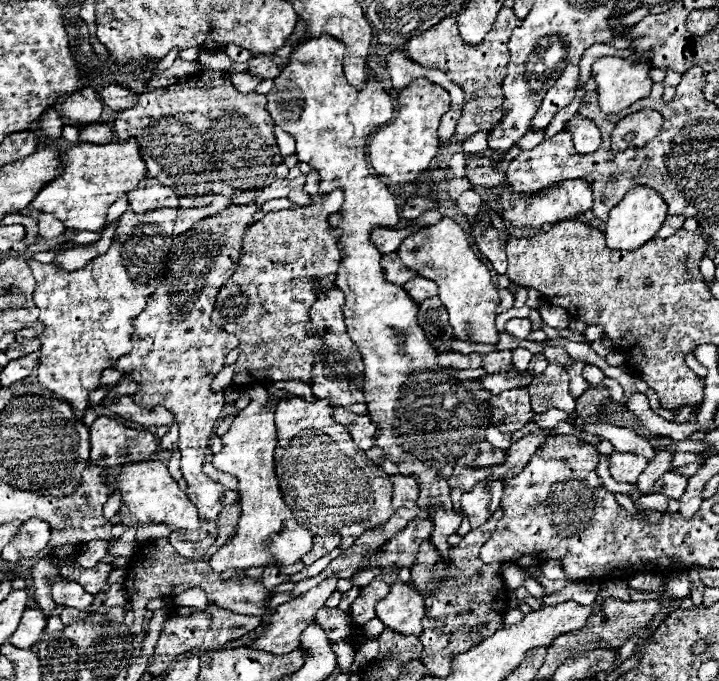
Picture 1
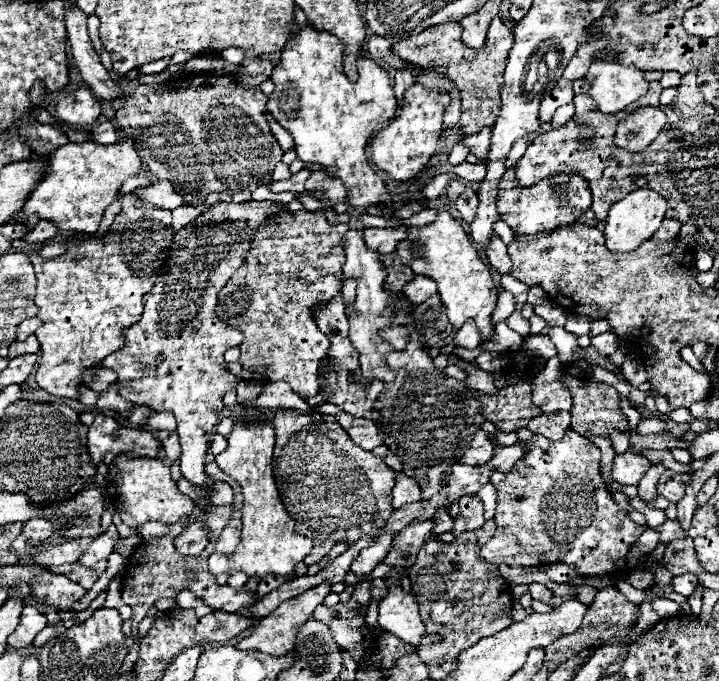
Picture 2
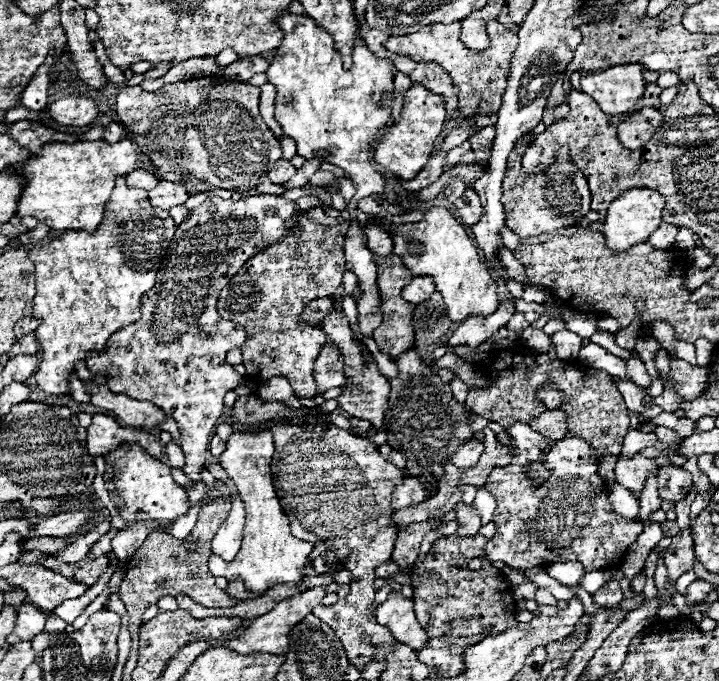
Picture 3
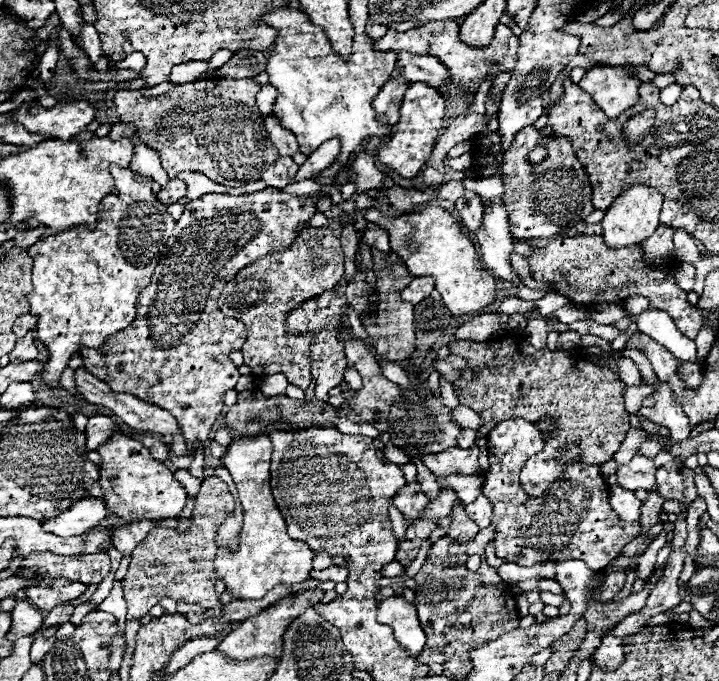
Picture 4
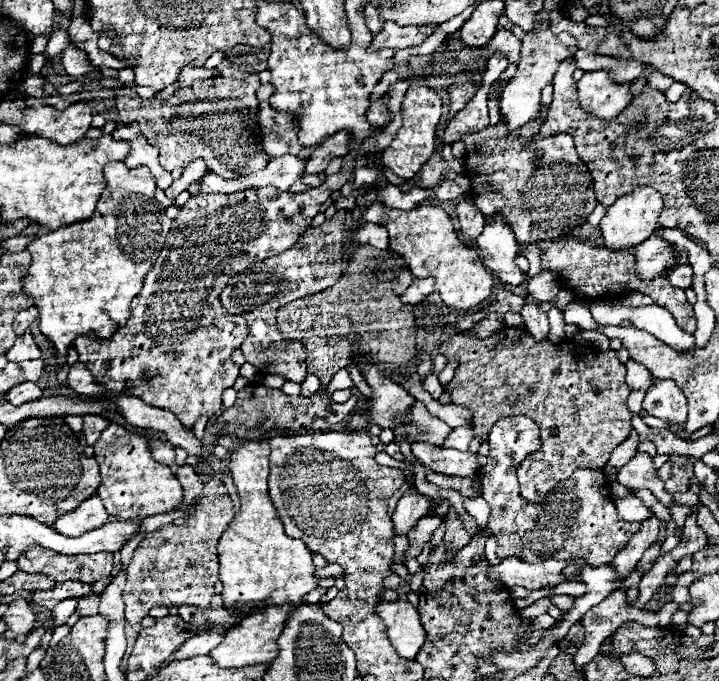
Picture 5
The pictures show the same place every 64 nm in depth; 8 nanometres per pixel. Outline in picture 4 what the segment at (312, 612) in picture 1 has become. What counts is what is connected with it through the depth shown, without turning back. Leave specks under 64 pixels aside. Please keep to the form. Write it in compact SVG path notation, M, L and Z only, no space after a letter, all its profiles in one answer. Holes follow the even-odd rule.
M306 590L298 596L288 596L288 598L282 598L278 600L274 606L262 610L258 616L252 616L244 622L240 622L240 626L230 632L220 644L216 650L220 650L222 654L230 656L230 658L252 658L252 656L274 656L274 658L280 658L282 656L282 644L284 644L284 630L288 628L288 624L294 622L294 618L298 618L300 614L304 614L304 610L312 608L314 604L318 604L322 600L324 592L322 590Z

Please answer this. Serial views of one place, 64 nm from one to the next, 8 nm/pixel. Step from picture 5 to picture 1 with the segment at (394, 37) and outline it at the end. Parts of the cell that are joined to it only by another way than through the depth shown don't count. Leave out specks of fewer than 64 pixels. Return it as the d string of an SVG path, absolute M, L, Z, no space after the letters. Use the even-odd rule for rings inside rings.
M502 8L496 18L490 34L486 34L484 42L480 46L466 46L466 42L460 38L460 32L456 28L456 18L448 16L434 24L430 30L422 32L420 36L414 36L406 42L408 58L418 62L424 68L442 70L448 74L452 82L456 82L466 92L466 104L462 108L462 118L458 120L454 138L456 142L464 142L476 132L496 128L500 124L500 118L504 116L504 94L502 94L502 82L506 74L506 66L510 62L508 54L508 40L516 26L520 26L520 18L516 18L512 8Z

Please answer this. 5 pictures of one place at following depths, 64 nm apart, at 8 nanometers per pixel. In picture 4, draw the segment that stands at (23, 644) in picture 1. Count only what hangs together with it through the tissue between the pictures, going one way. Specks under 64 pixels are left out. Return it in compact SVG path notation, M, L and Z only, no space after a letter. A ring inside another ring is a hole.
M18 600L18 604L12 610L12 628L8 632L8 640L16 640L20 636L32 636L36 634L44 624L44 614L36 610L28 600Z

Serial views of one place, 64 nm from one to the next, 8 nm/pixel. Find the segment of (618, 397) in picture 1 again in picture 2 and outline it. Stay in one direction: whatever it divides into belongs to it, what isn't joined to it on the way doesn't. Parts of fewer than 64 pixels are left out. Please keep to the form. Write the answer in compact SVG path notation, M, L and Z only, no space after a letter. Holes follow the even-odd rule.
M620 394L619 398L620 398L620 407L627 416L630 429L636 430L636 427L641 420L640 414L630 406L627 397Z

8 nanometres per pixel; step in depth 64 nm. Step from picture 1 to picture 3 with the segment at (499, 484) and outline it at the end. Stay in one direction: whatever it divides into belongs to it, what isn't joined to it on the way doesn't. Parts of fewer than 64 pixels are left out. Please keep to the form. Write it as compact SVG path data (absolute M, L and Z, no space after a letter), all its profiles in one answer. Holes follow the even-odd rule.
M480 488L478 494L476 494L476 500L474 500L474 508L482 516L482 522L488 524L488 522L492 522L492 514L494 514L494 508L496 508L496 500L490 496L490 492L486 488Z

